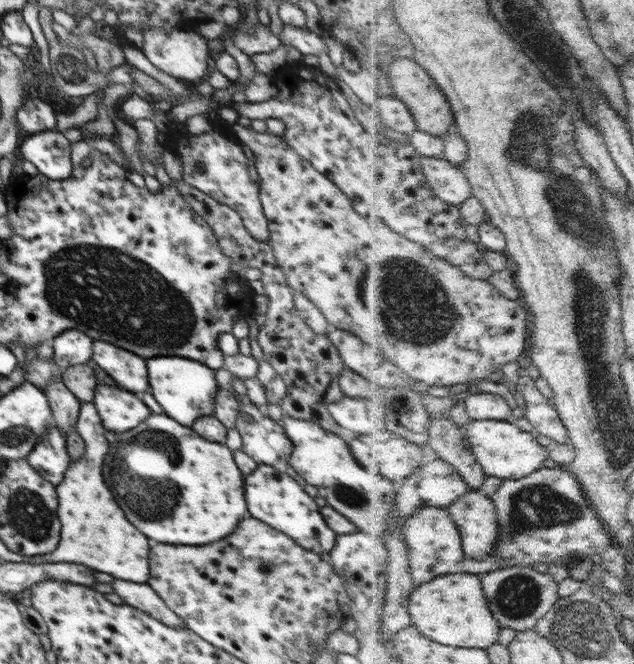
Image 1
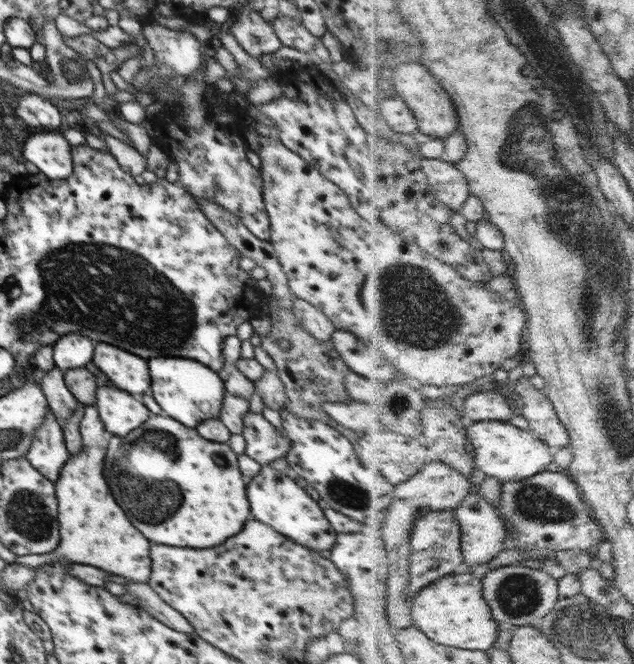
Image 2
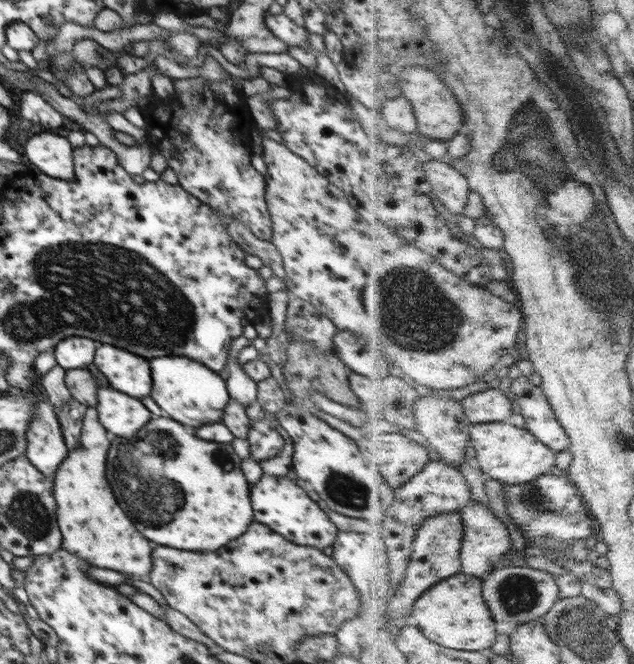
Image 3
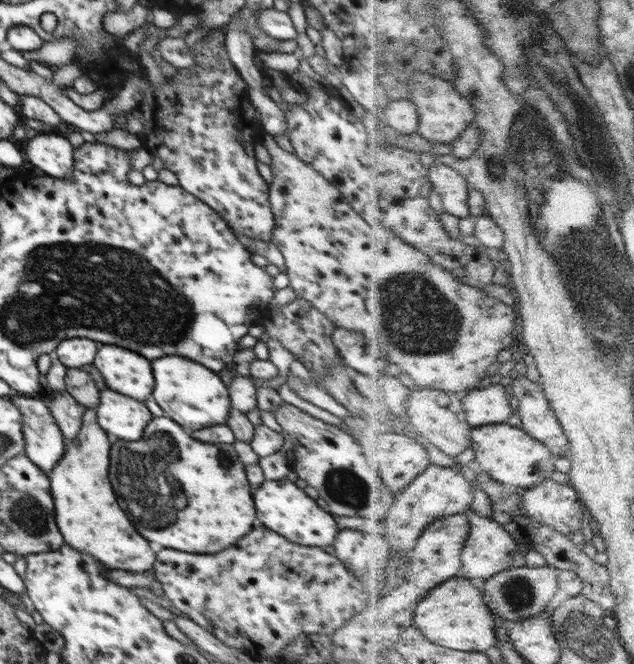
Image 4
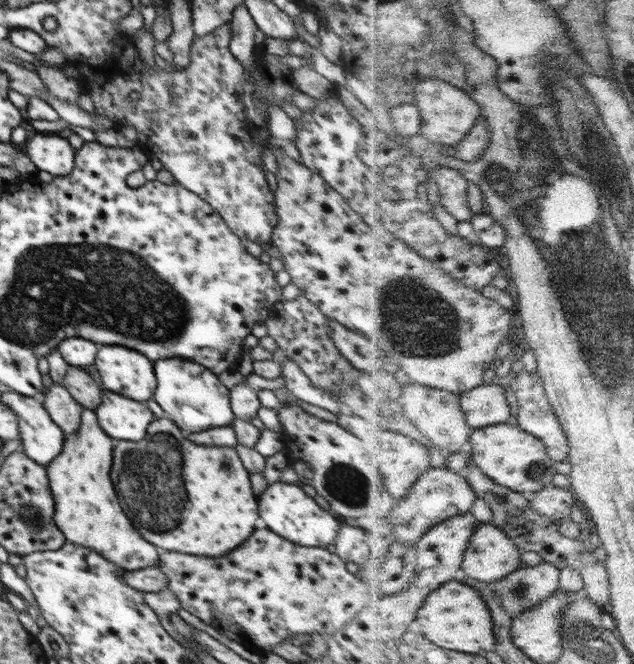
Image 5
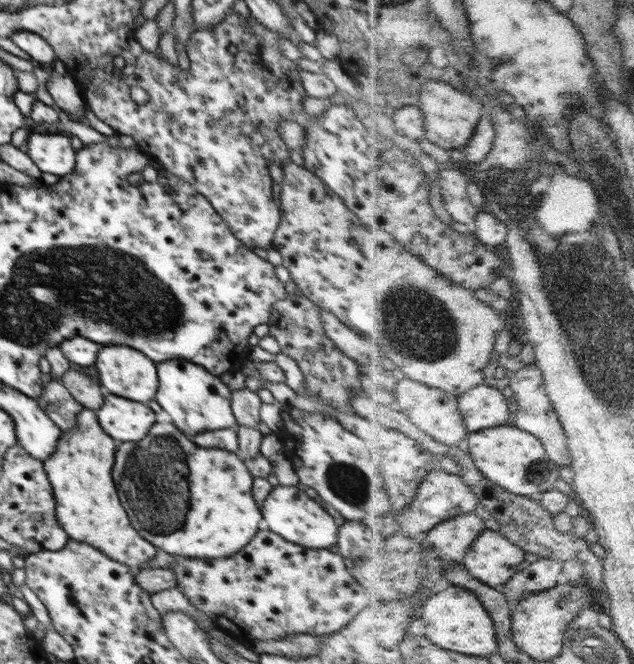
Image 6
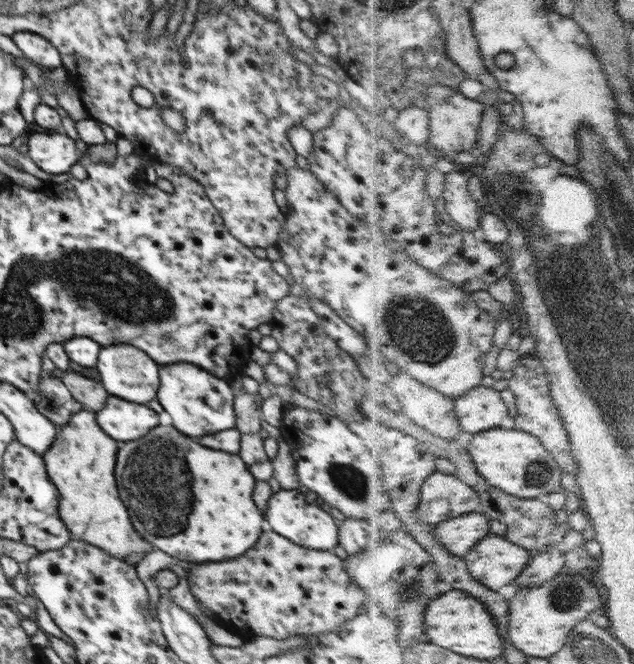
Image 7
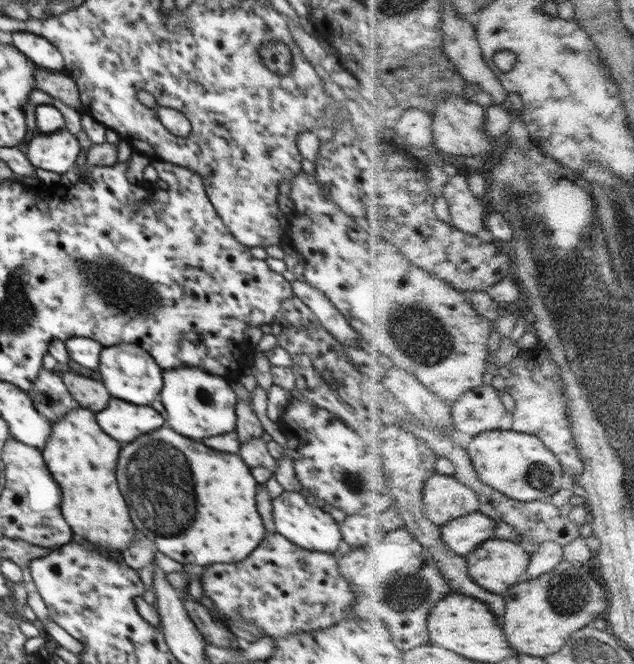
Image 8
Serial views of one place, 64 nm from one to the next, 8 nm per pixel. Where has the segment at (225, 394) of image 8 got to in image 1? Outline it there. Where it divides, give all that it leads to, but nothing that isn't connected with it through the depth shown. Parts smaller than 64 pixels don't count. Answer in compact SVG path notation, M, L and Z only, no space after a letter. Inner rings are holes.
M178 356L148 358L148 378L156 402L162 406L164 414L191 427L200 417L211 416L215 411L216 393L219 391L214 371L201 362Z

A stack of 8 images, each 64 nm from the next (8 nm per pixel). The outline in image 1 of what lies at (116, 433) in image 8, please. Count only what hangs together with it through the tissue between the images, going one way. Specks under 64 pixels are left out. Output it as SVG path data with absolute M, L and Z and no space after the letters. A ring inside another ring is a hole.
M110 386L96 388L92 402L104 428L112 432L128 432L150 416L150 410L134 394Z

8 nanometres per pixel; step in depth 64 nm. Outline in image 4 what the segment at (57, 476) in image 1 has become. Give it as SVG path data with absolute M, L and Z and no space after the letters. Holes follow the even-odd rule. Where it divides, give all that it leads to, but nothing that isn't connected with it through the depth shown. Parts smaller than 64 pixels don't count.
M9 394L23 418L24 453L44 473L49 473L65 453L66 438L56 424L44 396L25 398Z

